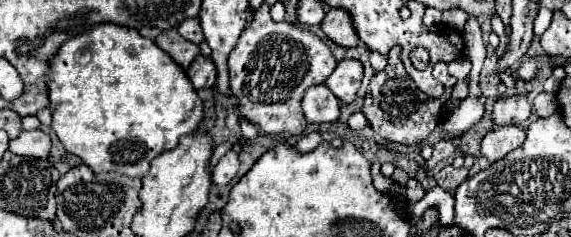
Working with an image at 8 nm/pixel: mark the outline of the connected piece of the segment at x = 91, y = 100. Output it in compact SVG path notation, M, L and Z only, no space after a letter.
M112 23L94 25L62 43L50 61L46 83L52 111L50 127L62 141L64 149L80 157L96 173L118 171L128 177L142 179L150 169L150 161L176 147L180 137L194 133L204 115L202 99L196 95L184 69L136 29L116 27Z

